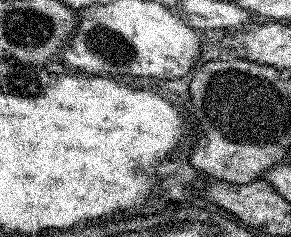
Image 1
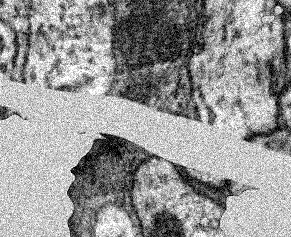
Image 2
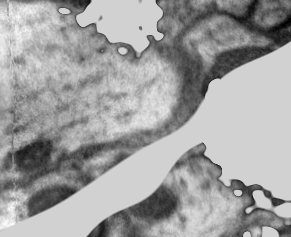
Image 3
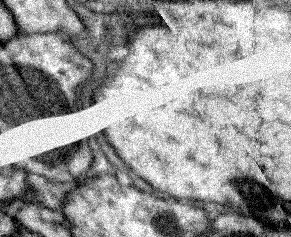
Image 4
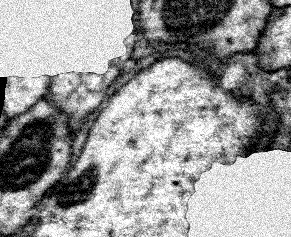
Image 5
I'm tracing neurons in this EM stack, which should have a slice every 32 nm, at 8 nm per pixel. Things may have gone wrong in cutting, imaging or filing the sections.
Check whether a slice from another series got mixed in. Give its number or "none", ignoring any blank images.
2

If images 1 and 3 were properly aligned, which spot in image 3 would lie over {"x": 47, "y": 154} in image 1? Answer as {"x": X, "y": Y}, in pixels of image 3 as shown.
{"x": 44, "y": 84}

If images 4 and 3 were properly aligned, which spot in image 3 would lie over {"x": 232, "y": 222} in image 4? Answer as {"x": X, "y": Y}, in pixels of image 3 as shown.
{"x": 62, "y": 174}

